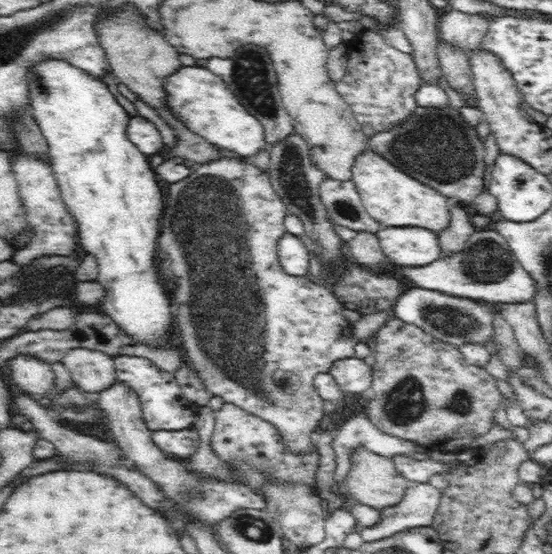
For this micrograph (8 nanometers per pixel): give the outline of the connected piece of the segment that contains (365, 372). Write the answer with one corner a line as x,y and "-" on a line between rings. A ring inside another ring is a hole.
356,356
336,360
329,373
346,395
360,394
371,388
372,367

